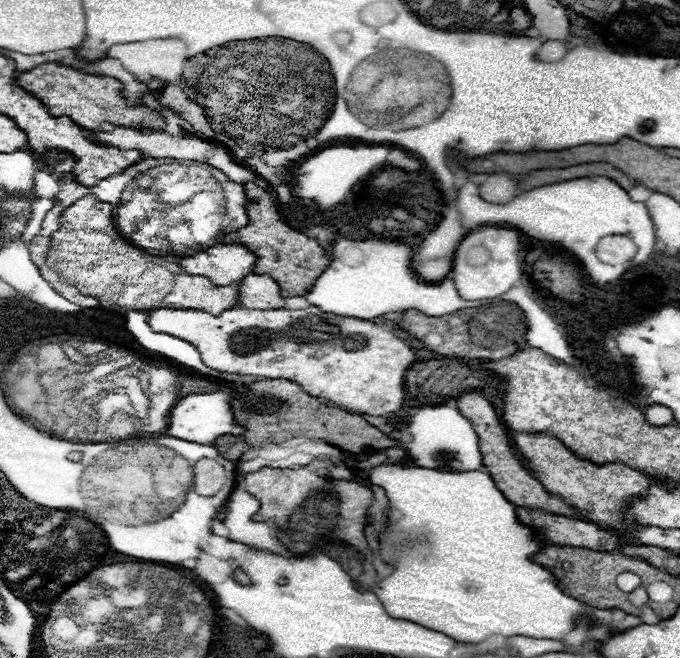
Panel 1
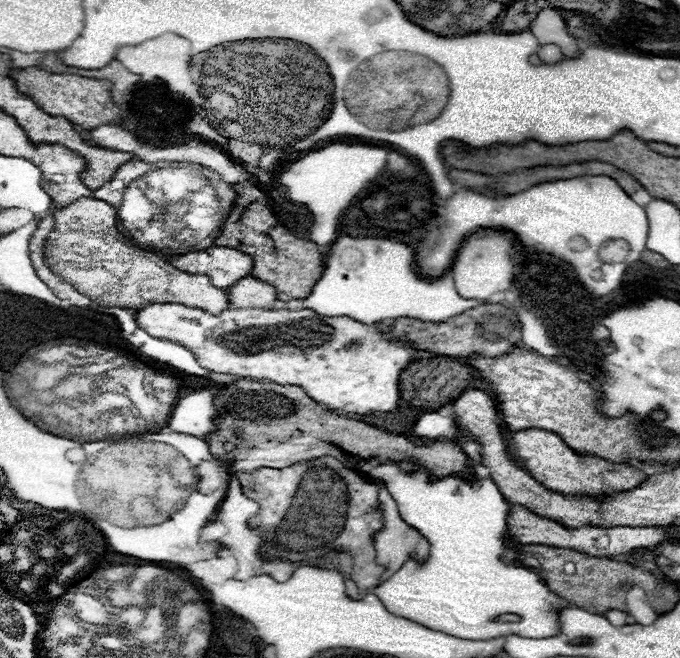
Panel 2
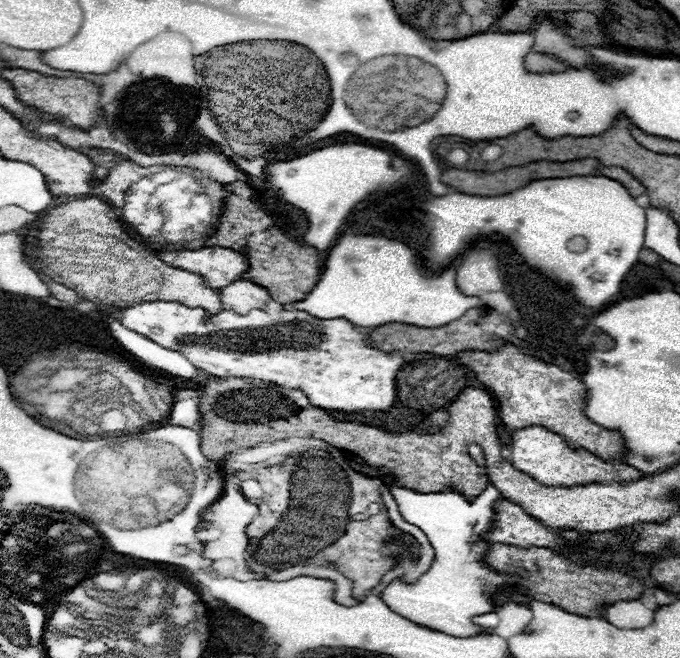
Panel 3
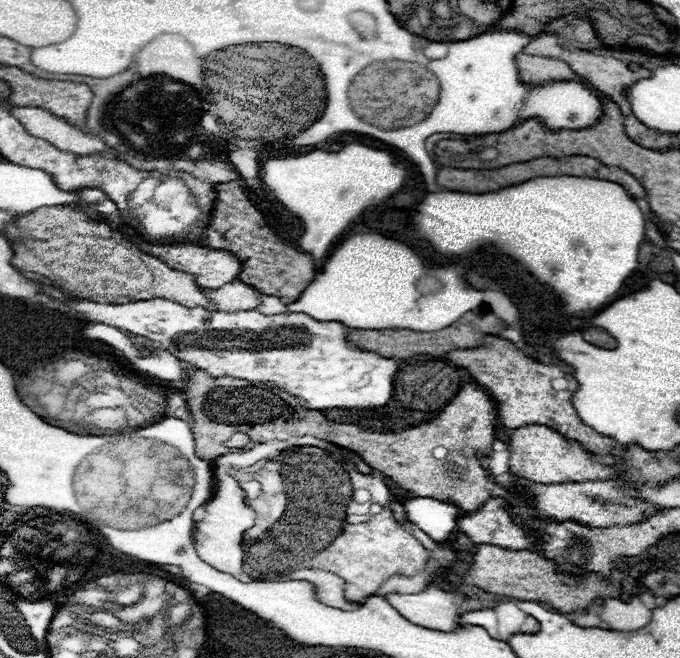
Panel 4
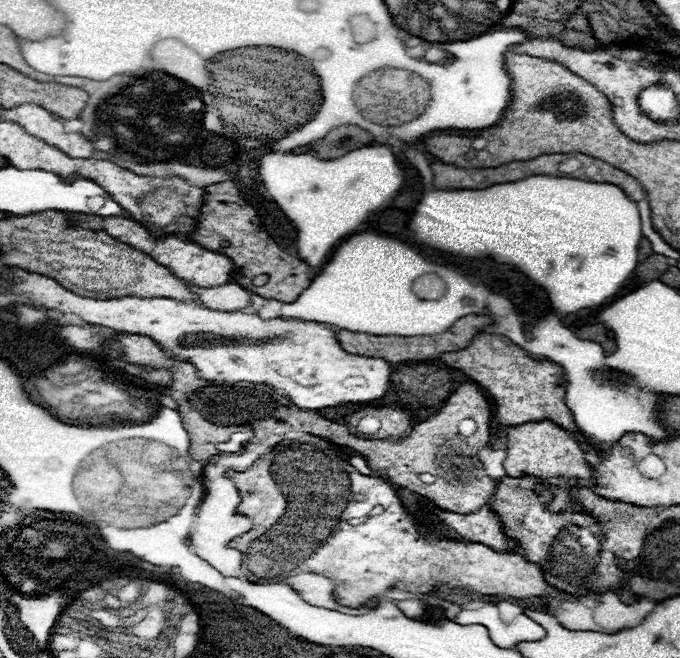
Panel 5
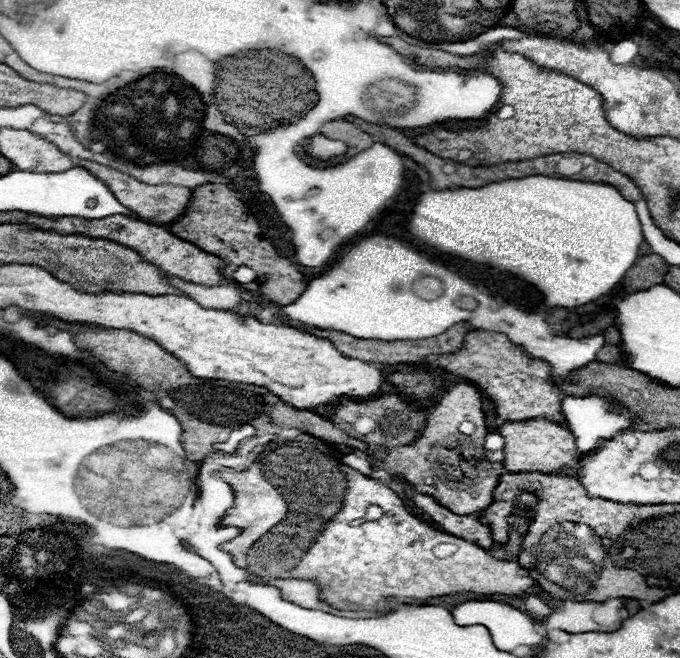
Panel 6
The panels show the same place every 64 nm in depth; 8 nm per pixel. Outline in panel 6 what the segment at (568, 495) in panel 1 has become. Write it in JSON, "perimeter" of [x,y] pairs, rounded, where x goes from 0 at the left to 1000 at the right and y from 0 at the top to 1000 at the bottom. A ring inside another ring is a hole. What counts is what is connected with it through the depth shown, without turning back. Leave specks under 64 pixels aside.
{"perimeter":[[[774,638],[774,641],[741,641],[732,650],[732,660],[741,666],[741,711],[747,717],[821,717],[821,714],[847,714],[853,702],[853,687],[847,684],[844,663],[835,650],[809,641],[809,638]]]}

